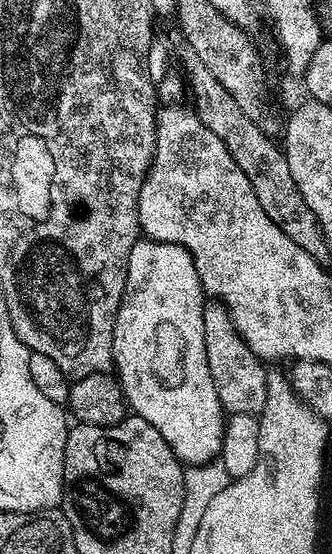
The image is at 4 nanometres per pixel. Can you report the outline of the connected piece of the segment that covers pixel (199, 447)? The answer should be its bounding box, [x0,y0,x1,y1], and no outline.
[112,240,226,466]

